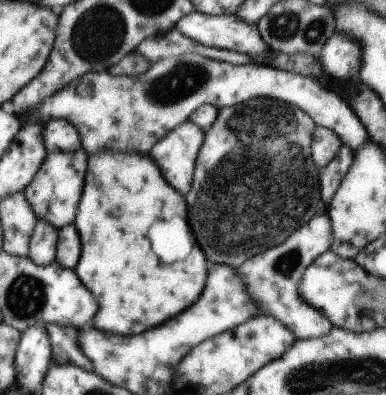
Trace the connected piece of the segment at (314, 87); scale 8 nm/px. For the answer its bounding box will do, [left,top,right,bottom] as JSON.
[18,53,368,153]

